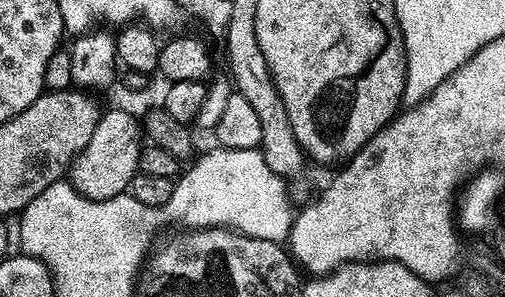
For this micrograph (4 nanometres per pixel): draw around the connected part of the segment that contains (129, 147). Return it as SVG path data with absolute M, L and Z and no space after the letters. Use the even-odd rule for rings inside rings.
M124 109L105 110L98 125L94 129L94 137L90 139L86 149L75 159L69 167L68 179L76 191L90 200L110 200L114 196L125 194L130 185L130 181L139 170L140 153L142 150L142 129L139 118L137 119Z

